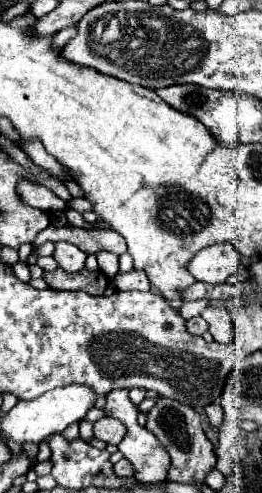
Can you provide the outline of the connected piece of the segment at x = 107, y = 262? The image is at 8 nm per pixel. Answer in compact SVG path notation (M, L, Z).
M101 251L96 253L98 260L98 267L102 273L106 274L107 277L111 278L119 271L119 256L113 253L107 253Z

